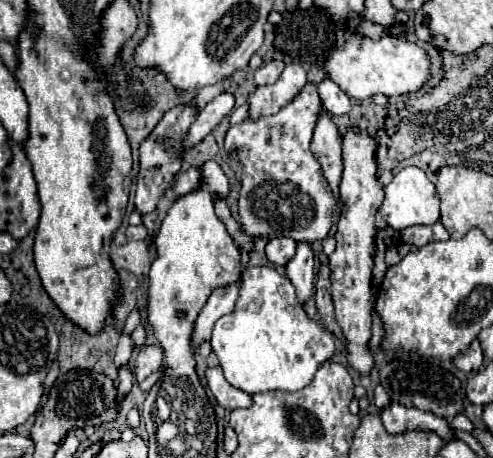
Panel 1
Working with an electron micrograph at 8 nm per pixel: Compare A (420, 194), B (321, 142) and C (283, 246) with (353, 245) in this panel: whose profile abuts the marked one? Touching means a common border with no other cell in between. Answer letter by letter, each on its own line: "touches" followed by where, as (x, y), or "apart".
A: touches (382, 200)
B: touches (342, 166)
C: apart

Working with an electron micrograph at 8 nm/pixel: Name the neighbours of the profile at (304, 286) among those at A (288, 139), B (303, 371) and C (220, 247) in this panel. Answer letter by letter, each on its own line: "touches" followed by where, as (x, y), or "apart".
A: touches (304, 242)
B: touches (293, 287)
C: apart

